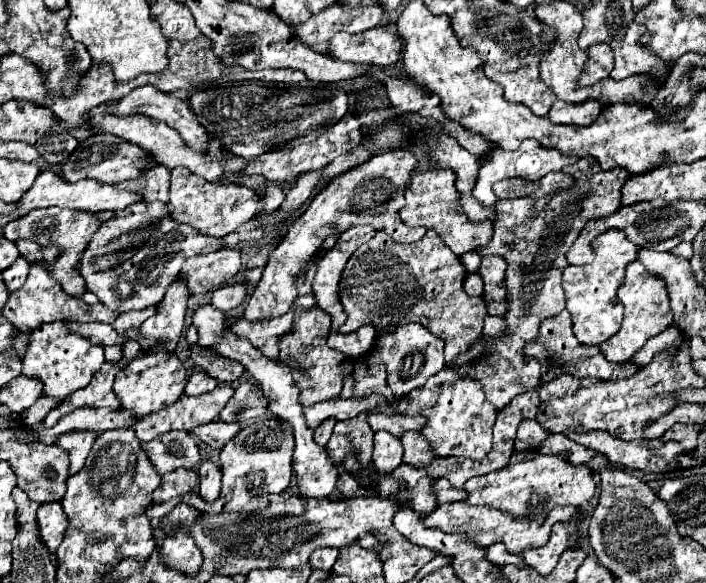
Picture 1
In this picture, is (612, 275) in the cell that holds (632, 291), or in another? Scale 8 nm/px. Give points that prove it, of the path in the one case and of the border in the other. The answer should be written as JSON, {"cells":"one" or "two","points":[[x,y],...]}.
{"cells":"two","points":[[608,340],[616,336],[616,333],[621,329],[624,306],[618,299],[618,291],[620,287],[623,287],[627,266],[637,260]]}

